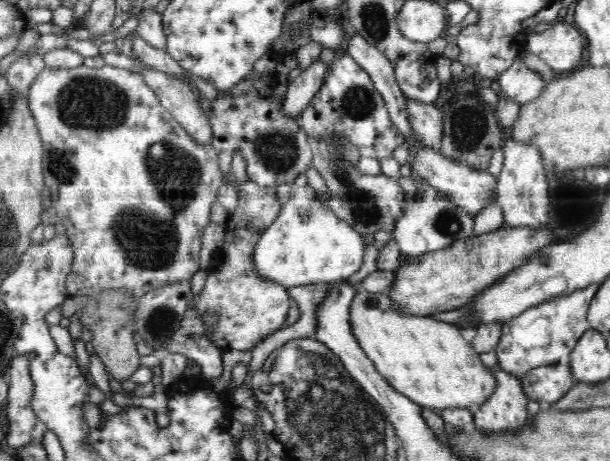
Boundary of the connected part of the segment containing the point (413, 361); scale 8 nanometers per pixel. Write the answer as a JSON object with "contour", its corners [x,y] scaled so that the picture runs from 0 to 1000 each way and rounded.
{"contour":[[[589,620],[574,666],[574,698],[580,733],[613,787],[616,803],[652,852],[690,883],[705,885],[716,896],[734,883],[777,889],[795,874],[815,839],[808,807],[793,794],[787,783],[787,770],[761,738],[757,716],[751,707],[713,694],[703,683],[662,683],[649,675],[646,649],[636,644],[636,636],[630,631],[611,636]]]}

